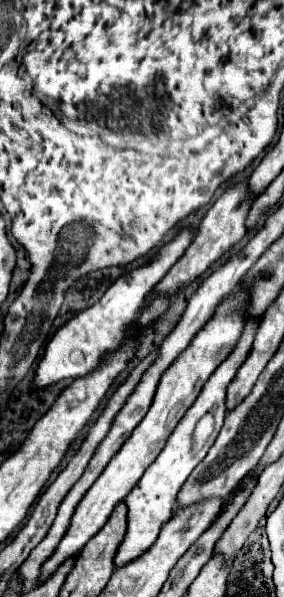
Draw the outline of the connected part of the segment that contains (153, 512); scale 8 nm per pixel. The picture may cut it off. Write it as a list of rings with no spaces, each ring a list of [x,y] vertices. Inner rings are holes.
[[[250,317],[248,319],[248,329],[244,329],[244,337],[240,337],[240,345],[236,345],[236,349],[232,351],[232,355],[226,361],[220,363],[220,369],[216,369],[216,373],[212,373],[212,377],[208,379],[208,383],[200,391],[198,399],[194,401],[194,405],[186,411],[186,415],[182,417],[182,421],[176,425],[174,433],[166,441],[166,447],[162,449],[162,453],[146,469],[146,473],[142,475],[142,479],[136,483],[136,487],[126,497],[126,505],[128,505],[128,529],[126,529],[126,537],[120,543],[118,553],[114,557],[116,567],[122,567],[128,561],[132,561],[138,555],[142,555],[156,541],[160,527],[168,521],[168,517],[172,517],[172,511],[176,507],[176,493],[178,493],[180,485],[186,481],[186,477],[192,473],[192,469],[206,457],[208,449],[212,447],[212,443],[216,441],[216,437],[218,437],[218,433],[222,429],[222,421],[224,421],[224,415],[226,415],[226,409],[224,409],[226,387],[232,381],[232,377],[236,375],[238,367],[246,359],[246,355],[248,355],[248,351],[252,347],[252,337],[256,333],[256,327],[258,327],[258,317]],[[206,413],[212,413],[214,415],[214,431],[210,433],[210,437],[204,443],[196,445],[194,443],[194,429],[196,429],[198,421]]]

